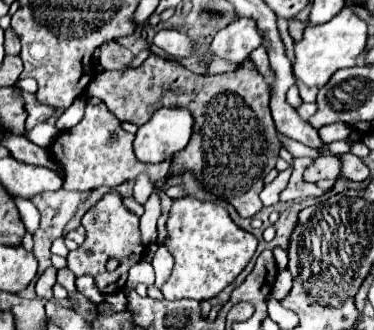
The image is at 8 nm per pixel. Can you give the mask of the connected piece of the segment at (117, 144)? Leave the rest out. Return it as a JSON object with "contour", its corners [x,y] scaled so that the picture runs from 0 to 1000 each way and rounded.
{"contour":[[[278,309],[262,315],[230,315],[230,345],[219,370],[187,394],[171,394],[155,406],[155,418],[134,442],[134,479],[160,503],[171,527],[171,570],[203,576],[203,582],[235,582],[267,564],[310,570],[326,552],[364,545],[374,527],[390,527],[412,558],[449,527],[455,485],[428,497],[374,497],[353,455],[358,406],[342,406],[326,388],[326,370],[278,321]]]}

